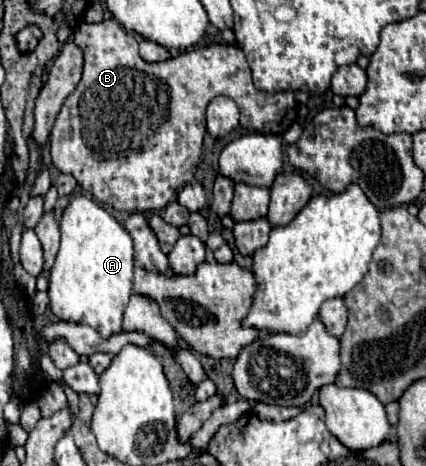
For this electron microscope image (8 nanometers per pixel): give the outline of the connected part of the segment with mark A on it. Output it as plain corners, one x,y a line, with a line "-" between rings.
73,194
61,218
61,246
49,278
49,308
63,320
87,324
105,340
123,332
121,318
133,284
133,240
93,198

